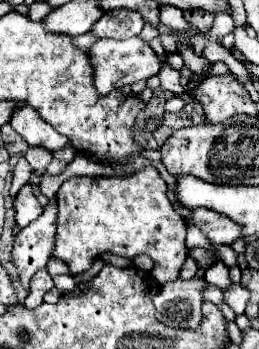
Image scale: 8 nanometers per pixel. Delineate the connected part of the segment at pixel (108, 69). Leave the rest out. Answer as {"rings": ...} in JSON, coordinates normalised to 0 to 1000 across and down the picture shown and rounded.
{"rings":[[[494,109],[494,115],[378,115],[340,143],[347,189],[363,195],[363,252],[378,275],[409,275],[432,258],[456,258],[471,246],[502,246],[533,229],[571,229],[579,218],[602,218],[618,201],[618,172],[548,109]]]}

